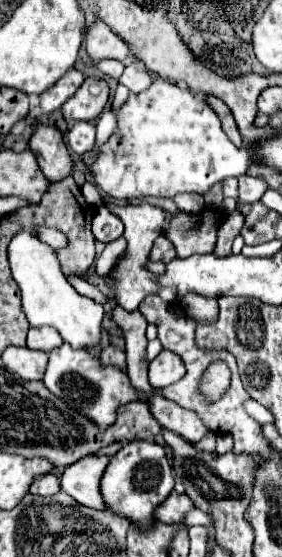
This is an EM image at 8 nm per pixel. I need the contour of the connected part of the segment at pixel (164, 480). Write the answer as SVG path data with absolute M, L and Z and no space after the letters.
M131 440L127 442L109 462L101 478L101 496L109 512L129 518L139 530L147 530L155 524L153 510L165 502L173 490L173 474L167 462L163 446L151 440Z

